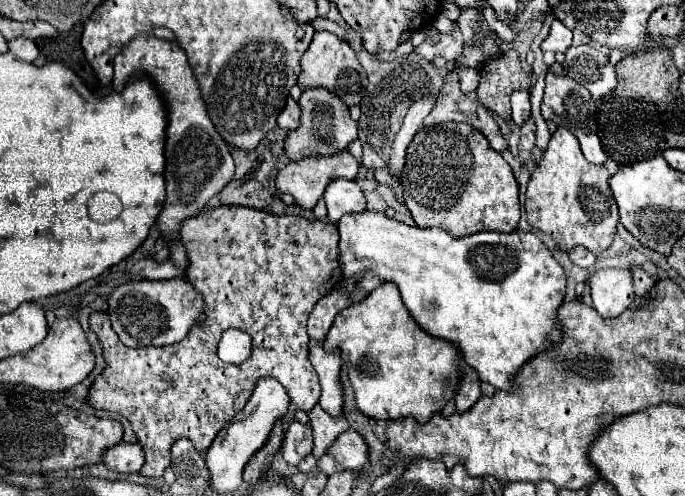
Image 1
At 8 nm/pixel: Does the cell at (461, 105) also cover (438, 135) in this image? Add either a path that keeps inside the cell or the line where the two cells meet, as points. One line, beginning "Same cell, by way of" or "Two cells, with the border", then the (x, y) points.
Two cells, with the border (423, 127), (441, 125), (448, 121), (467, 123), (481, 131), (486, 136), (486, 139), (488, 139), (492, 149), (500, 153)

